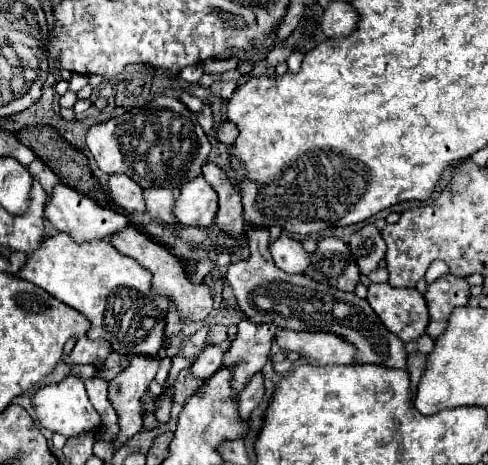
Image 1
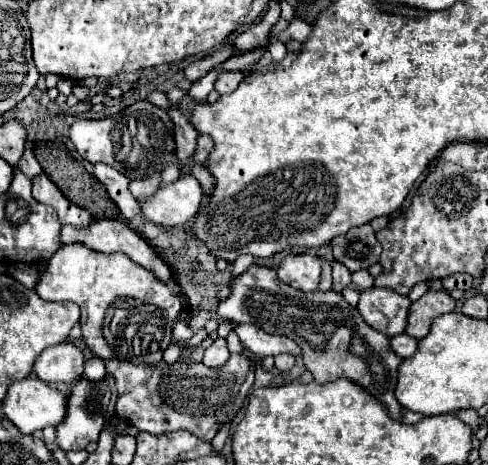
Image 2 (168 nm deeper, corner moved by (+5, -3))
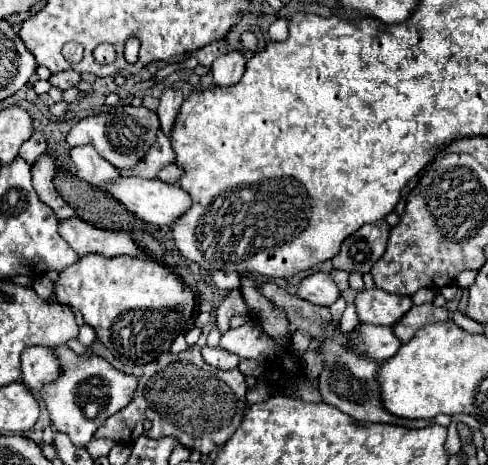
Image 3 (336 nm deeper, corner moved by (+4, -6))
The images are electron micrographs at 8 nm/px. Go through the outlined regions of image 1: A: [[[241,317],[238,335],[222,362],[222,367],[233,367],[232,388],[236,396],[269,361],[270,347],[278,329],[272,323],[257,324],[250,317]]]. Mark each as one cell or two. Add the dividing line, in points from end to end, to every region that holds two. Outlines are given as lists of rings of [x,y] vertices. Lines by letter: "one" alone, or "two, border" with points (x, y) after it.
A: one

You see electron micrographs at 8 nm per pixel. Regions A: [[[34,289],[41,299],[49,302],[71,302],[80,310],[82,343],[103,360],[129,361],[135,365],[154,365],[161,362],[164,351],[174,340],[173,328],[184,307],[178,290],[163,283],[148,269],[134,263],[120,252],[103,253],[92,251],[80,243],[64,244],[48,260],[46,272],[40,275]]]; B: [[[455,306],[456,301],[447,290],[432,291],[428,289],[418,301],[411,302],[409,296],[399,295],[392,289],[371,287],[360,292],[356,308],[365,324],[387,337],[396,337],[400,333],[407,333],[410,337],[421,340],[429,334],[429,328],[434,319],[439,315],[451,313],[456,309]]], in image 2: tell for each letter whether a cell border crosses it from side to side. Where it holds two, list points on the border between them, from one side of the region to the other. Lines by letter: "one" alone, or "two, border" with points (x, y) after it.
A: one
B: two, border (412, 302), (406, 315), (405, 332)

